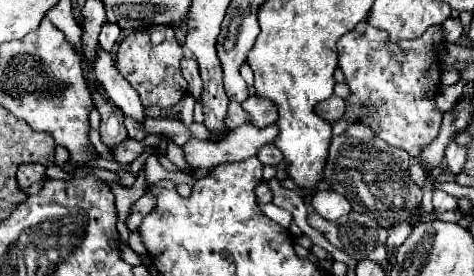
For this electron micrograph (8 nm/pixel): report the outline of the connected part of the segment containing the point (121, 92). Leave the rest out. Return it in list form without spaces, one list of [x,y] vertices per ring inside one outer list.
[[[98,47],[98,63],[94,63],[94,73],[96,73],[98,81],[102,83],[102,87],[106,89],[112,103],[118,109],[122,109],[128,117],[134,117],[138,123],[144,123],[146,115],[144,115],[144,107],[138,99],[138,93],[118,73],[118,69],[114,67],[112,55],[108,51],[102,51],[102,47]]]

